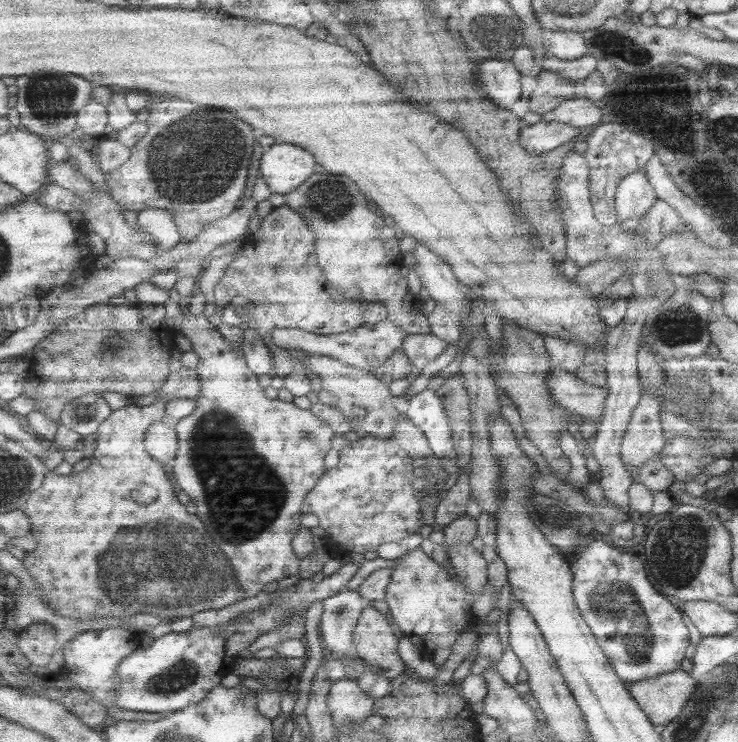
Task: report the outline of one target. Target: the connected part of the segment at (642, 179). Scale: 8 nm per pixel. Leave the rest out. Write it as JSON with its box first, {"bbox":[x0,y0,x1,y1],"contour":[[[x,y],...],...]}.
{"bbox":[617,170,659,224],"contour":[[[645,170],[629,174],[617,192],[617,214],[619,222],[637,224],[655,204],[659,196]]]}

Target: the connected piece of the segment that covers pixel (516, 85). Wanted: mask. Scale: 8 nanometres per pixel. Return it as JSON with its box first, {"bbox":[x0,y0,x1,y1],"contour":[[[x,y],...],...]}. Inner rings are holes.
{"bbox":[479,60,521,108],"contour":[[[485,60],[479,64],[479,82],[485,94],[501,108],[511,106],[521,98],[521,72],[511,60]]]}

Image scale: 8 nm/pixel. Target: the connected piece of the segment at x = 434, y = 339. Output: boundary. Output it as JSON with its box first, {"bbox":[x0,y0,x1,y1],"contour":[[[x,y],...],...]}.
{"bbox":[403,334,449,374],"contour":[[[411,334],[403,346],[403,352],[409,358],[411,366],[415,366],[415,372],[421,374],[431,360],[445,352],[447,346],[449,344],[435,334]]]}

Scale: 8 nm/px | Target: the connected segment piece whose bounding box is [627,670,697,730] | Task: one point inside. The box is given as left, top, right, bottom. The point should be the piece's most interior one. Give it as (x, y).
(664, 699)

